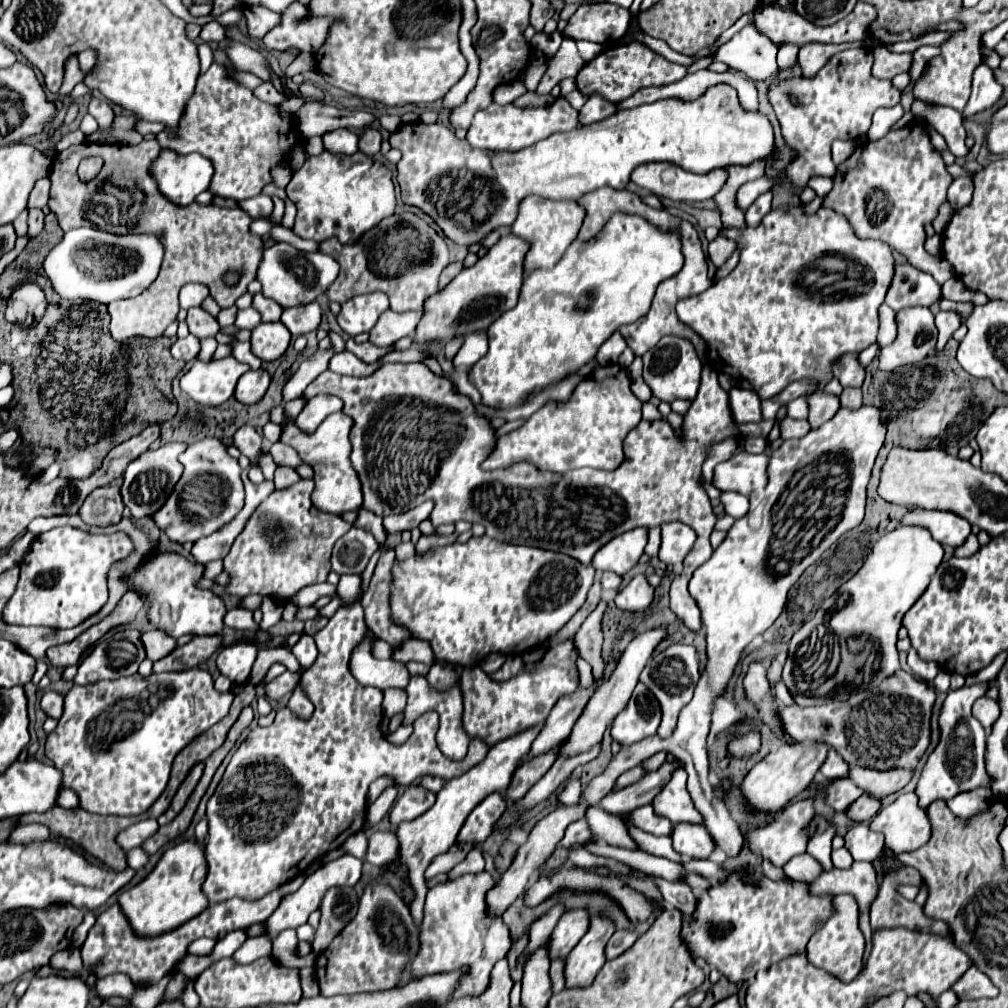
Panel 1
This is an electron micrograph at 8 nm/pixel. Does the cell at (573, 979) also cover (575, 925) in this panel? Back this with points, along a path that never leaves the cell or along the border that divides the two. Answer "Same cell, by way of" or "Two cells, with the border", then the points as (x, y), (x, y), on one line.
Two cells, with the border (566, 958), (570, 951), (580, 942), (580, 939), (588, 932), (591, 917)

